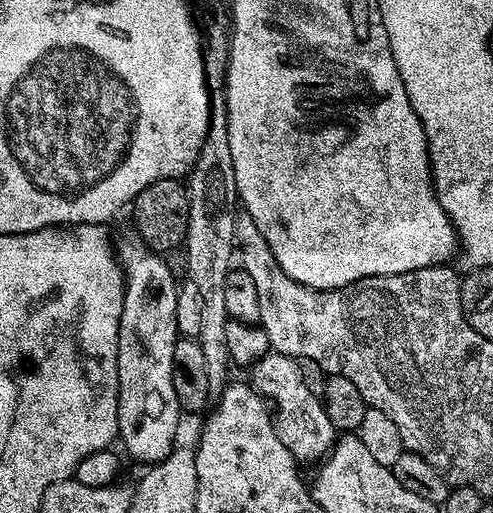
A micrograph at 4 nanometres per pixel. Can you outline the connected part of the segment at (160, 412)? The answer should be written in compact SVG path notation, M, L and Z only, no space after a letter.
M137 237L118 243L116 255L126 280L118 334L118 439L123 452L126 450L132 458L139 459L142 465L153 465L172 454L176 446L174 438L178 435L180 408L174 388L174 347L180 338L176 325L179 284L174 283L169 265L162 260L165 258L159 252L151 251Z

